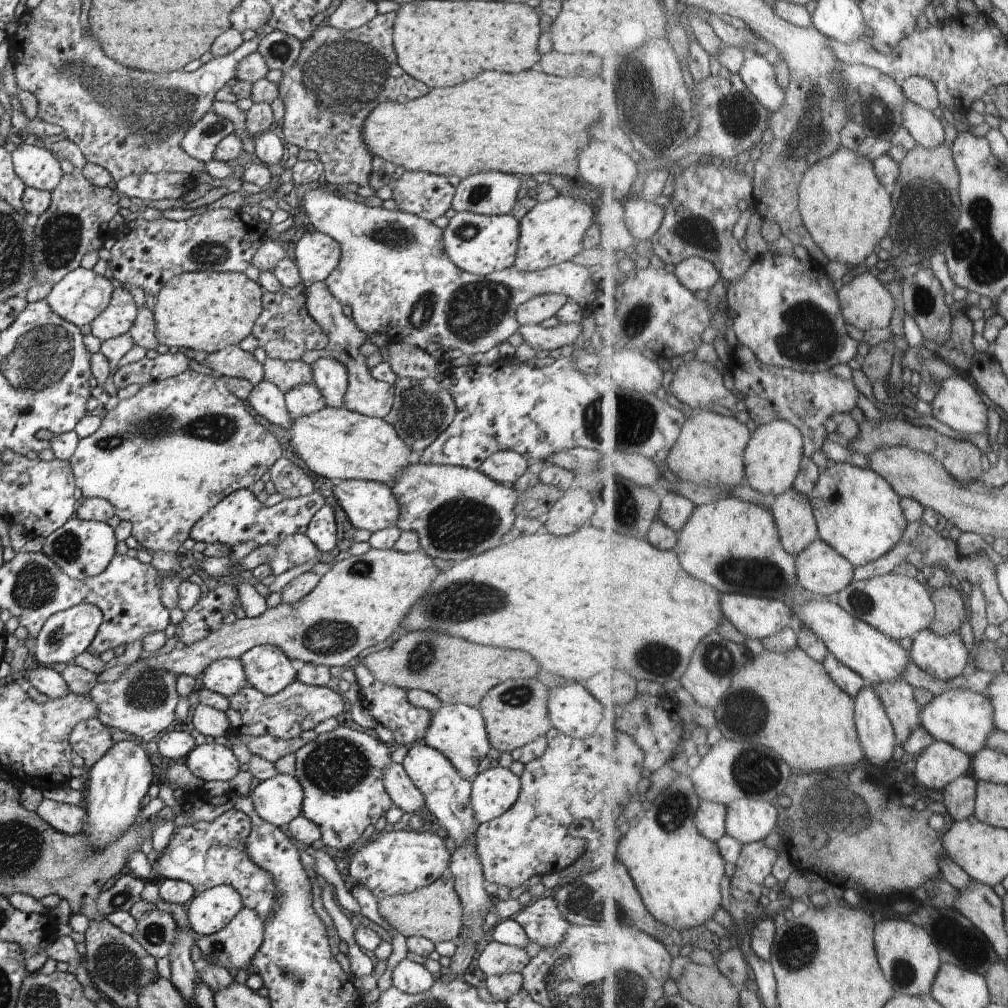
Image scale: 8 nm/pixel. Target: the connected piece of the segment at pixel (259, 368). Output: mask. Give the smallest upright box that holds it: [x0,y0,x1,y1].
[206,345,263,385]

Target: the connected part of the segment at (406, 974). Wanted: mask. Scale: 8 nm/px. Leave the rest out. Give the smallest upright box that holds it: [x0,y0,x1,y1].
[392,957,434,994]

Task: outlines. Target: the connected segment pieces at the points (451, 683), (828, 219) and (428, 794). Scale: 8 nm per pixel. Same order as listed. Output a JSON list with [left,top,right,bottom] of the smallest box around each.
[[361,632,538,707],[801,148,897,267],[401,743,478,847]]

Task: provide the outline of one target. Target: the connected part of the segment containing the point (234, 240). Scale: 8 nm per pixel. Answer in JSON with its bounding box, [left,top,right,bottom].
[108,207,268,296]

